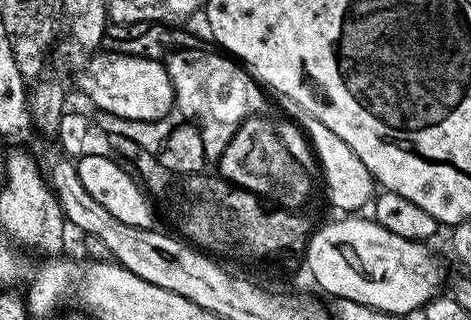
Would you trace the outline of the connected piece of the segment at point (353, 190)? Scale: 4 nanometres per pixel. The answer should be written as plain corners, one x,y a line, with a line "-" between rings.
286,102
285,111
291,118
297,119
299,126
305,130
305,135
309,138
309,143
313,146
313,151
317,154
317,163
321,166
321,179
325,182
325,195
329,198
329,203
333,207
338,207
341,213
357,213
360,207
368,208
371,200
374,198
375,180
372,173
355,157
355,149
343,141
333,130
327,129
323,121
311,117
298,103

